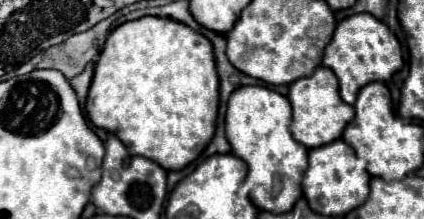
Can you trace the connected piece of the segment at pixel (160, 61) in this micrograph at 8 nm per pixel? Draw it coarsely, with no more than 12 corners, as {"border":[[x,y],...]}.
{"border":[[142,17],[106,39],[94,127],[180,171],[218,117],[212,43]]}

